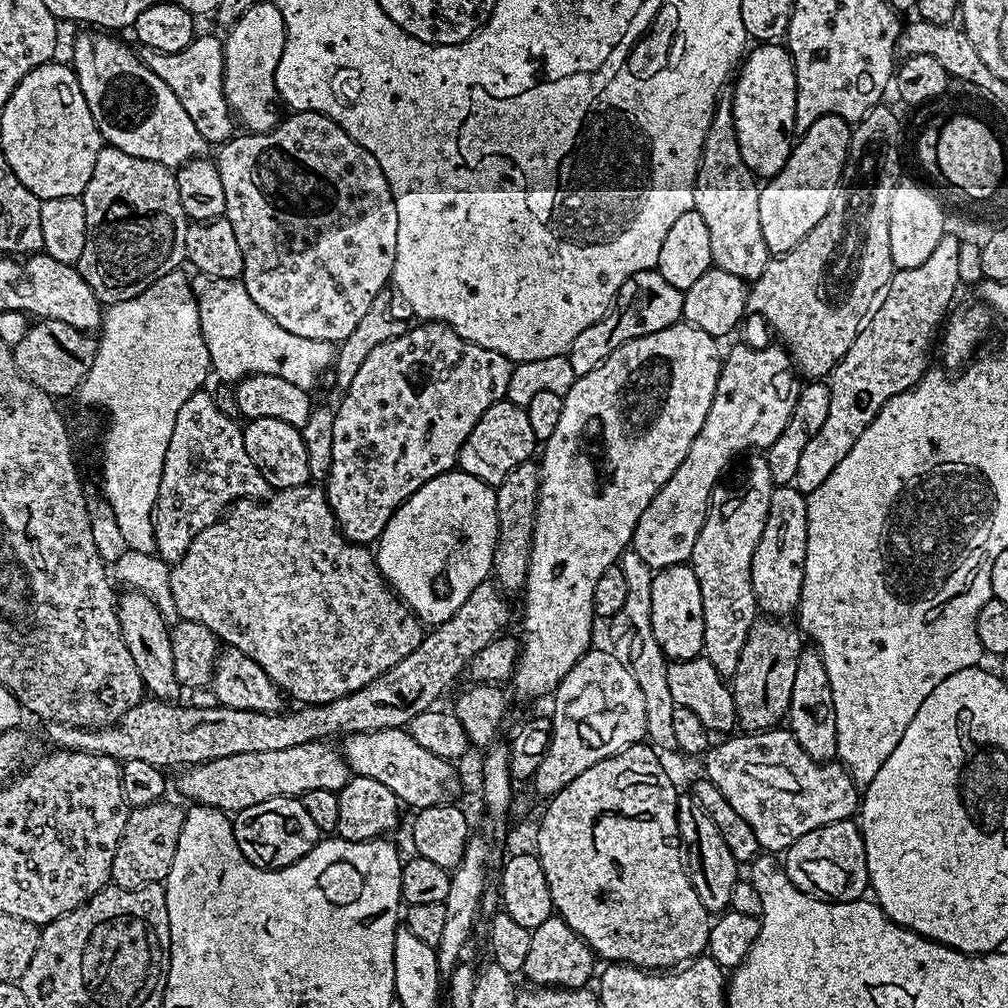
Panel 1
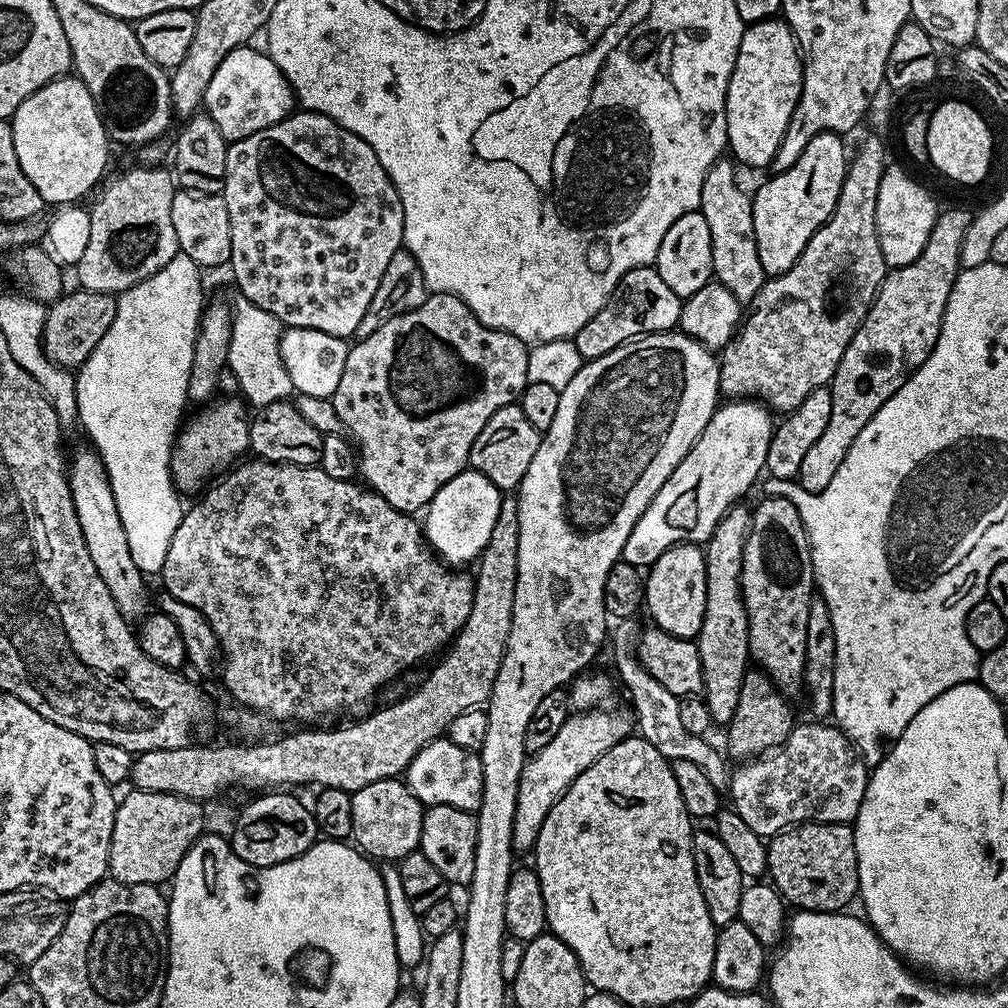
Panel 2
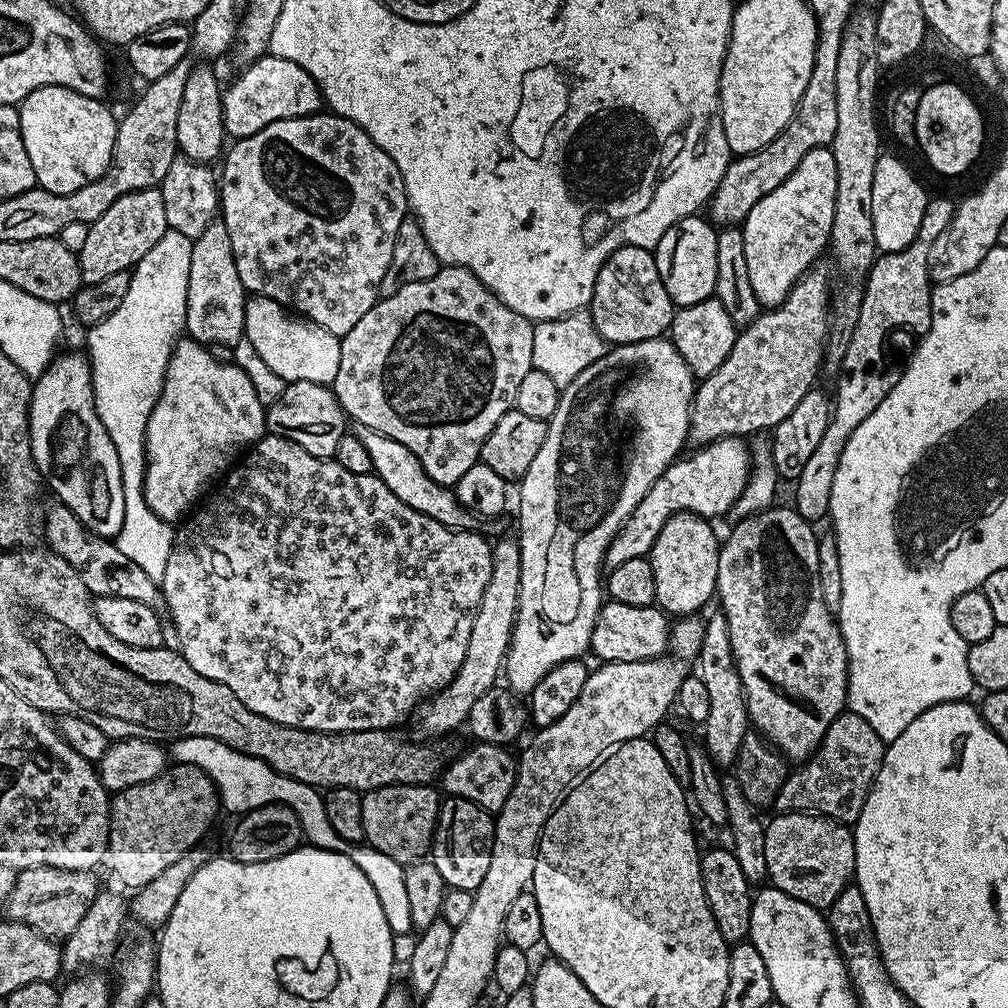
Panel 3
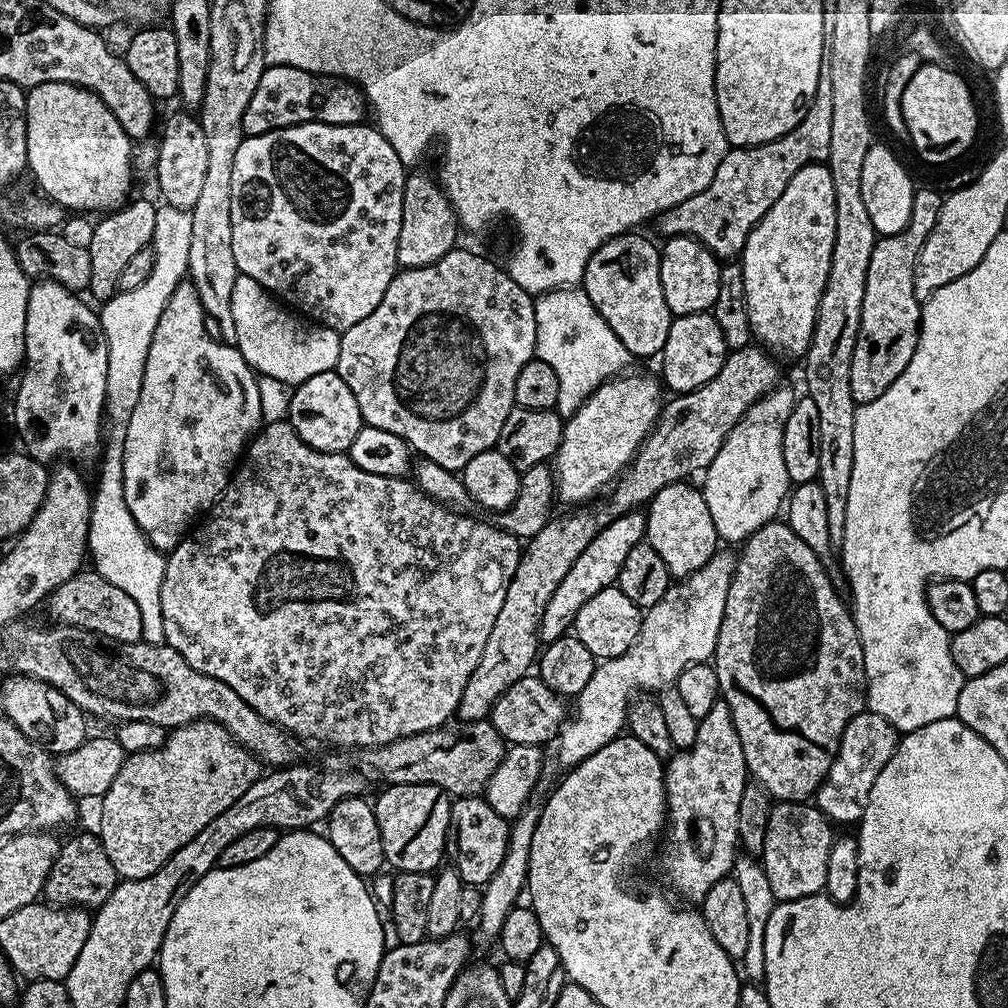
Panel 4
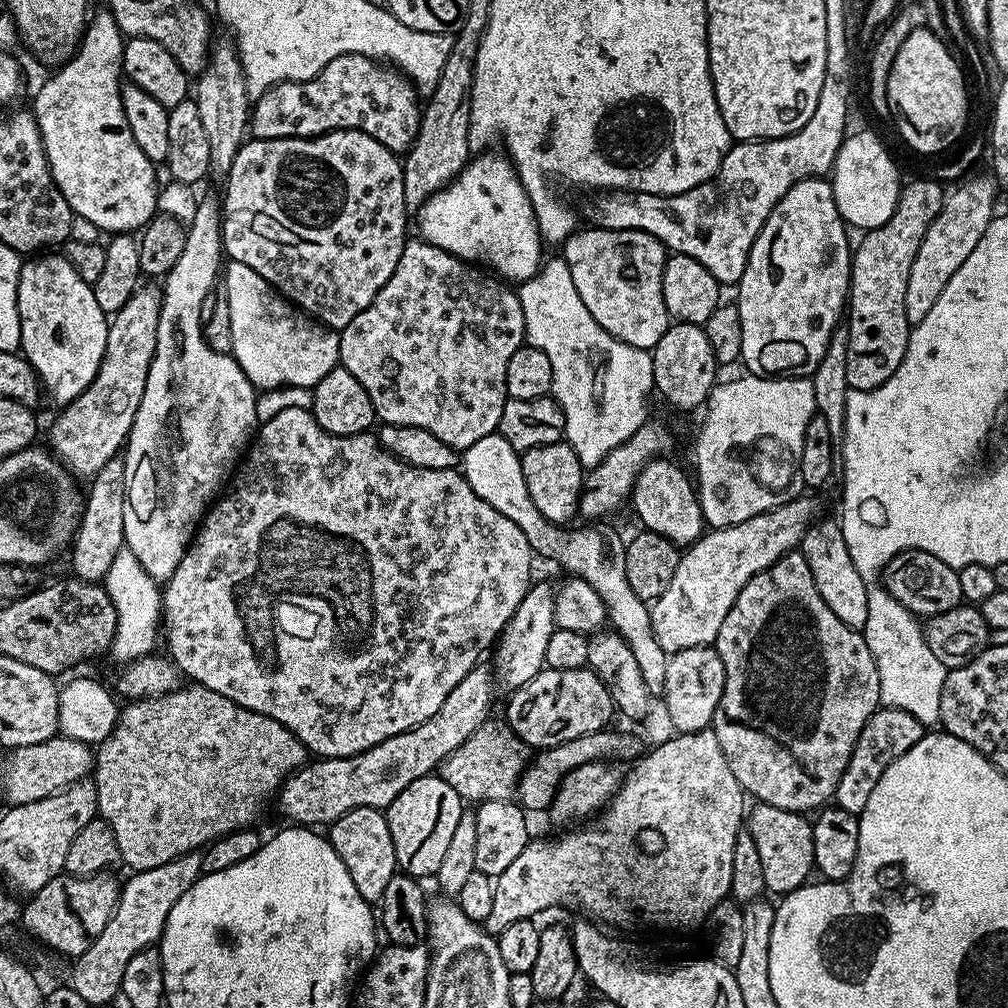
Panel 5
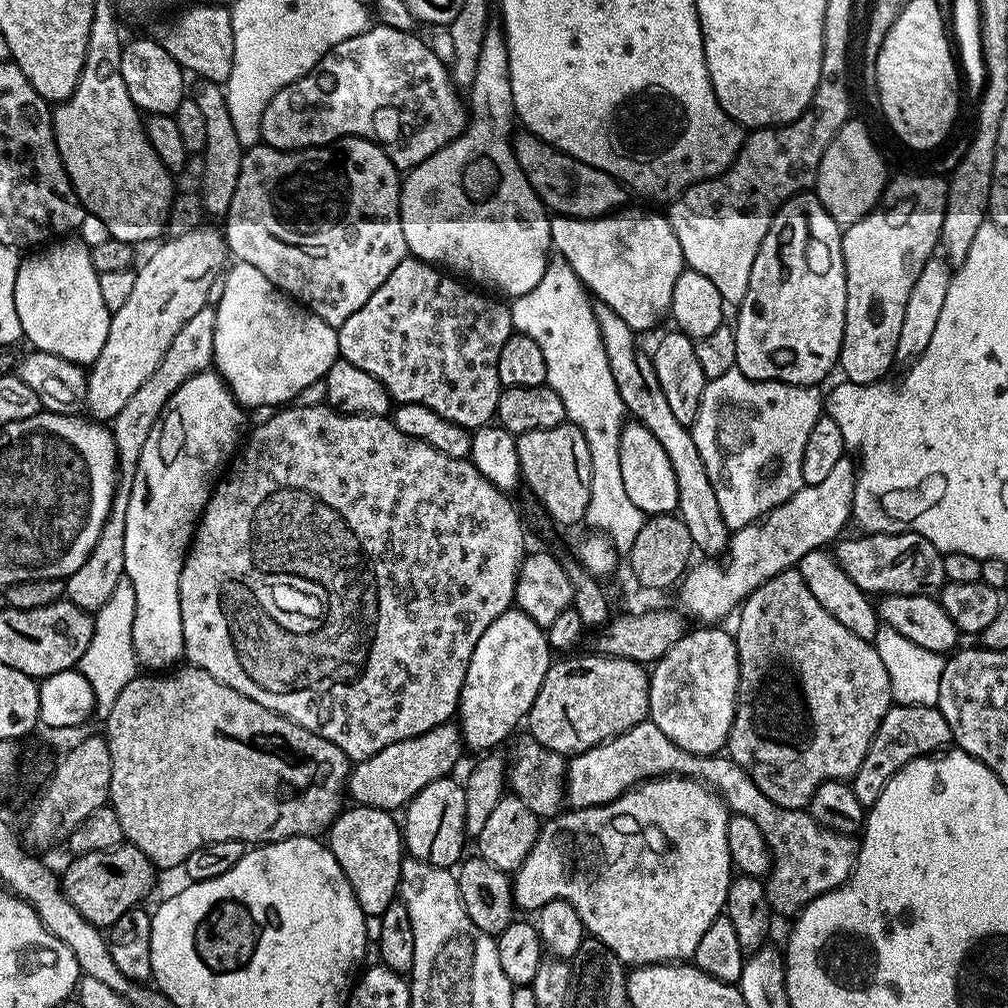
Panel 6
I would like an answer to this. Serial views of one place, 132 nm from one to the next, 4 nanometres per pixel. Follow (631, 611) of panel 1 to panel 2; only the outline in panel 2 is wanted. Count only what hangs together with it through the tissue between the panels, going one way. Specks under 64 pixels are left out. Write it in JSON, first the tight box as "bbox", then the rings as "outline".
{"bbox":[610,618,732,794],"outline":[[[629,618],[626,620],[616,620],[614,627],[611,629],[610,632],[610,648],[612,644],[612,656],[614,659],[616,659],[616,672],[615,675],[618,677],[620,675],[620,680],[622,683],[624,683],[624,688],[626,691],[628,691],[628,696],[630,699],[632,699],[632,705],[630,705],[631,711],[634,713],[634,724],[635,727],[638,729],[639,735],[643,736],[644,740],[646,742],[650,742],[650,746],[654,746],[654,750],[658,750],[663,754],[666,759],[668,759],[670,762],[673,760],[685,760],[686,762],[695,762],[700,769],[704,771],[706,774],[707,780],[710,781],[711,784],[715,786],[715,788],[721,792],[721,794],[727,793],[729,789],[732,787],[732,772],[730,771],[730,767],[728,768],[729,761],[726,759],[725,753],[723,751],[720,752],[718,749],[715,748],[714,745],[711,744],[711,739],[702,737],[702,736],[695,736],[694,734],[690,734],[690,730],[685,730],[683,723],[682,723],[682,717],[680,715],[680,702],[681,697],[675,696],[674,694],[670,694],[670,690],[666,690],[666,686],[662,686],[662,682],[658,682],[658,678],[654,678],[650,673],[648,673],[645,668],[642,666],[642,662],[639,660],[639,658],[636,656],[636,641],[640,639],[640,633],[642,631],[642,624],[639,624],[639,619],[636,618]]]}

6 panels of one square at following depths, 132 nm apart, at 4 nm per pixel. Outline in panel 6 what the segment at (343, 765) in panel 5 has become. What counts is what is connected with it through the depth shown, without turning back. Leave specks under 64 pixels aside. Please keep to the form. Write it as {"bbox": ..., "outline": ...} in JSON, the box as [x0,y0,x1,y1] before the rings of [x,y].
{"bbox":[347,722,466,810],"outline":[[[452,722],[439,724],[426,730],[426,734],[394,742],[378,750],[378,754],[359,761],[348,773],[347,795],[351,799],[353,796],[357,805],[385,810],[403,809],[423,788],[430,786],[430,782],[451,777],[452,767],[459,762],[463,752],[466,752],[466,745],[460,737],[459,727]]]}

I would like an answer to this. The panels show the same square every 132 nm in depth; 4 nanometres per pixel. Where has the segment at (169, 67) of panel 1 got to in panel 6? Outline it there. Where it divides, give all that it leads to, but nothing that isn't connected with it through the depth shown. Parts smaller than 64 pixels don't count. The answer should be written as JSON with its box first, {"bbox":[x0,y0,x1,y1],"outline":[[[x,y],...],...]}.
{"bbox":[260,22,470,170],"outline":[[[376,22],[358,33],[357,36],[346,38],[346,42],[338,42],[333,48],[329,48],[327,54],[301,80],[287,84],[282,90],[278,90],[278,94],[274,94],[274,98],[268,103],[262,114],[262,122],[260,123],[261,141],[270,148],[277,148],[283,152],[294,152],[302,148],[318,148],[322,144],[335,144],[336,141],[343,140],[346,136],[361,136],[363,140],[369,140],[379,146],[388,155],[390,162],[394,162],[396,169],[411,170],[418,167],[426,158],[433,156],[438,150],[445,148],[451,140],[457,140],[466,130],[466,125],[470,119],[469,113],[466,111],[465,101],[464,104],[460,101],[461,93],[453,84],[446,65],[438,60],[425,41],[423,44],[418,37],[412,35],[411,31],[394,30],[390,26]]]}

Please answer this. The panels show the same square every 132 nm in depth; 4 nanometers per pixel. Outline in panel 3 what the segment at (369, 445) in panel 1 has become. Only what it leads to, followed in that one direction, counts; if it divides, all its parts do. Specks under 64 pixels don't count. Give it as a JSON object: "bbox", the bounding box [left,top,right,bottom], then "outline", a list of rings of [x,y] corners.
{"bbox":[330,266,535,486],"outline":[[[444,266],[434,274],[434,278],[426,278],[422,282],[410,282],[402,286],[402,290],[377,299],[376,305],[366,314],[362,314],[362,319],[354,326],[354,330],[340,337],[338,374],[332,379],[330,387],[338,402],[344,407],[344,415],[349,421],[370,426],[370,430],[386,434],[386,438],[394,438],[394,442],[402,442],[402,446],[406,446],[406,450],[410,450],[410,454],[418,458],[422,470],[426,470],[431,480],[445,486],[455,486],[462,478],[462,474],[466,474],[466,470],[473,468],[479,461],[482,446],[490,430],[498,426],[498,418],[513,411],[518,385],[521,384],[523,376],[530,374],[533,367],[531,360],[535,332],[533,325],[533,321],[510,310],[510,306],[500,301],[470,270]]]}

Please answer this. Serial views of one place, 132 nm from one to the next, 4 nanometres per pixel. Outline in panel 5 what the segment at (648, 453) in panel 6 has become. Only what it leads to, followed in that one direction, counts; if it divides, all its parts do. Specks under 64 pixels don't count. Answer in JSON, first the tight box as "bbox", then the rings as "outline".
{"bbox":[630,458,706,546],"outline":[[[657,458],[651,460],[647,466],[636,476],[636,484],[632,488],[630,497],[630,508],[636,511],[636,516],[641,520],[643,527],[654,534],[662,534],[672,544],[677,546],[687,546],[700,539],[705,531],[706,525],[704,515],[700,509],[700,497],[693,481],[676,464],[671,464],[668,458]]]}

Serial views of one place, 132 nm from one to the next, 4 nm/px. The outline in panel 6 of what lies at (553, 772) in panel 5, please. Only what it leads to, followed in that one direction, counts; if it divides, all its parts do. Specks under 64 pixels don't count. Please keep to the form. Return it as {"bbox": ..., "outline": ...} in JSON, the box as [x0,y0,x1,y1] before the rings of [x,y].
{"bbox":[564,718,858,918],"outline":[[[645,718],[638,726],[618,734],[612,740],[606,740],[603,744],[596,744],[590,750],[578,752],[571,757],[566,764],[566,775],[564,778],[564,799],[569,809],[593,808],[614,802],[629,788],[645,780],[655,780],[662,776],[686,776],[689,780],[698,780],[701,784],[707,784],[725,804],[728,805],[729,813],[745,816],[758,826],[762,832],[762,838],[766,838],[768,847],[772,854],[772,867],[768,869],[766,887],[768,889],[768,905],[773,913],[780,912],[787,918],[795,917],[814,900],[826,894],[830,890],[839,888],[846,883],[848,876],[852,873],[852,867],[856,865],[856,853],[858,851],[858,840],[856,836],[843,836],[841,832],[835,832],[829,828],[823,828],[816,823],[816,819],[803,808],[783,808],[778,806],[752,781],[752,775],[742,766],[738,766],[727,754],[714,756],[695,756],[686,750],[682,750],[658,726],[654,726],[651,720]]]}

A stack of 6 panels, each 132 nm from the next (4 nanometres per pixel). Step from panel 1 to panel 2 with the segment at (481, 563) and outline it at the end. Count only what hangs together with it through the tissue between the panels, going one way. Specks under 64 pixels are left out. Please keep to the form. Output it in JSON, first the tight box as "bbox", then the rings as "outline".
{"bbox":[422,470,501,566],"outline":[[[465,470],[454,478],[450,478],[450,482],[446,482],[446,486],[442,486],[442,490],[438,490],[438,494],[434,494],[434,498],[428,503],[422,516],[424,539],[427,540],[429,548],[441,561],[452,566],[468,566],[464,564],[470,563],[469,565],[471,565],[473,562],[479,561],[486,542],[490,542],[494,522],[498,522],[501,499],[501,489],[496,488],[494,482],[490,482],[490,478],[486,478],[482,474]]]}

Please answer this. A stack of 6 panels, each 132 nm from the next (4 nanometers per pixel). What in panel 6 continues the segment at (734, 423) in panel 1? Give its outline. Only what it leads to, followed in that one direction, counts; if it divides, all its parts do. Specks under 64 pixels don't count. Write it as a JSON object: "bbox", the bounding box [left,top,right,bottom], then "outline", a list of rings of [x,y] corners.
{"bbox":[458,606,553,754],"outline":[[[515,606],[494,618],[494,622],[486,626],[486,634],[478,638],[474,654],[470,654],[470,666],[466,666],[466,678],[460,691],[458,727],[465,745],[469,749],[477,748],[480,754],[499,749],[499,744],[508,735],[511,737],[519,724],[521,727],[525,723],[553,663],[545,629],[539,628],[534,618]]]}

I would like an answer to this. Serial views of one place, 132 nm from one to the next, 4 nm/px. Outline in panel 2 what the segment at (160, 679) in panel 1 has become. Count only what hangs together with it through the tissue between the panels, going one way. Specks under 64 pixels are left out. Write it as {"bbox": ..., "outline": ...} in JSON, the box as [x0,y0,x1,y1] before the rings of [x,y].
{"bbox":[66,446,149,621],"outline":[[[85,446],[81,452],[73,456],[71,453],[66,464],[66,475],[86,550],[90,550],[90,562],[94,562],[98,574],[102,574],[102,582],[106,582],[106,590],[110,590],[125,620],[139,621],[149,611],[148,588],[144,585],[146,576],[138,570],[138,566],[134,566],[134,558],[130,558],[130,542],[126,542],[126,530],[122,526],[102,458],[91,447]]]}

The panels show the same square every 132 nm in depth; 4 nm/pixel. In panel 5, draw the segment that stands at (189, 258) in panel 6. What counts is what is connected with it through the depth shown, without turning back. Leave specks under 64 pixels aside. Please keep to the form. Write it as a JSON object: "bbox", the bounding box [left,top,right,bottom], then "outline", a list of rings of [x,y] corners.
{"bbox":[47,283,162,478],"outline":[[[155,283],[146,284],[137,287],[130,302],[111,317],[106,354],[102,366],[98,366],[98,374],[94,374],[94,382],[86,386],[78,399],[59,411],[60,417],[48,432],[47,447],[73,477],[91,478],[106,466],[106,462],[117,459],[134,426],[142,402],[142,390],[146,390],[146,374],[150,374],[150,362],[154,358],[162,295],[161,289],[152,285]]]}

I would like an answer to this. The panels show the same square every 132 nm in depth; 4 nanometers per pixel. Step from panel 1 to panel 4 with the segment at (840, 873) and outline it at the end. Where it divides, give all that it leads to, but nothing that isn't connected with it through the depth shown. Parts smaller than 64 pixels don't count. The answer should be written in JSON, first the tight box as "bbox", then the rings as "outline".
{"bbox":[762,803,834,901],"outline":[[[773,803],[770,822],[766,822],[766,846],[764,847],[762,863],[766,870],[766,878],[770,878],[770,890],[774,890],[777,901],[797,900],[823,893],[826,882],[826,866],[830,859],[830,846],[833,839],[834,825],[827,816],[820,813],[815,803]]]}

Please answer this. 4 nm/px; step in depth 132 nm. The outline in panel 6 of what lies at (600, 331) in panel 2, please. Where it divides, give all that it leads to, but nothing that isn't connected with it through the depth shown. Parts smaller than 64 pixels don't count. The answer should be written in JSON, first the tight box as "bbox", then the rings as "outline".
{"bbox":[551,206,686,334],"outline":[[[625,206],[615,212],[609,212],[606,216],[595,216],[594,218],[578,218],[577,216],[557,216],[551,217],[552,221],[552,246],[555,251],[565,256],[566,262],[573,268],[574,274],[578,274],[578,278],[585,288],[599,303],[605,304],[610,310],[614,310],[614,314],[618,314],[618,318],[622,318],[622,322],[626,322],[626,326],[630,326],[632,331],[637,334],[643,334],[647,328],[652,328],[660,320],[660,315],[667,313],[672,306],[672,294],[674,292],[674,282],[678,282],[678,274],[682,274],[686,270],[684,255],[682,254],[682,246],[678,246],[678,238],[674,238],[674,230],[670,226],[667,215],[656,212],[643,212],[640,208],[632,208],[633,206]]]}

